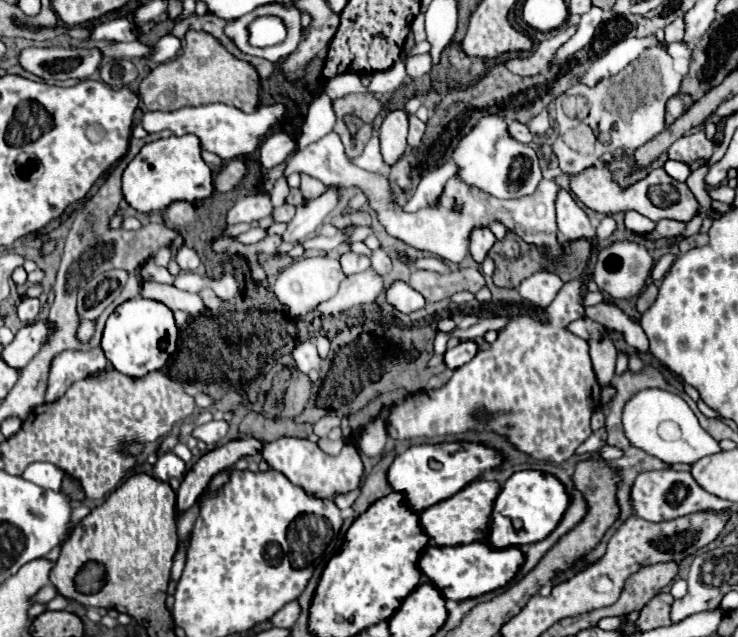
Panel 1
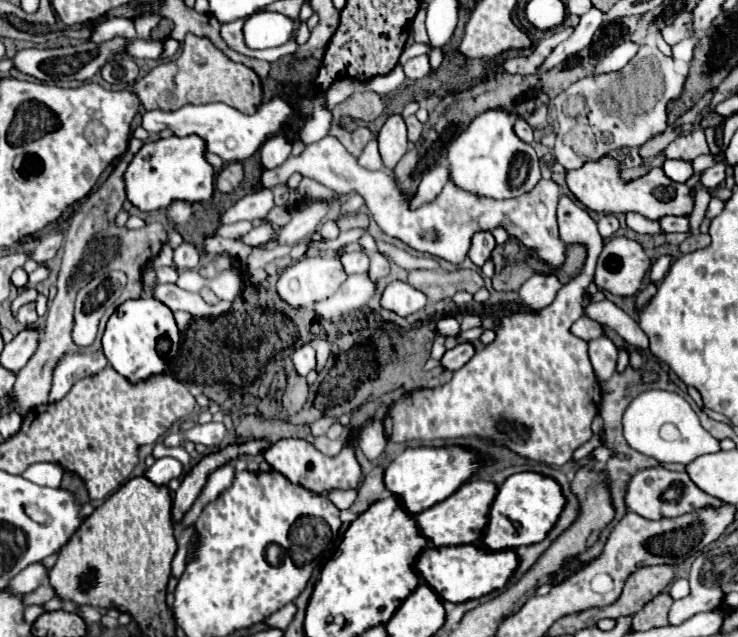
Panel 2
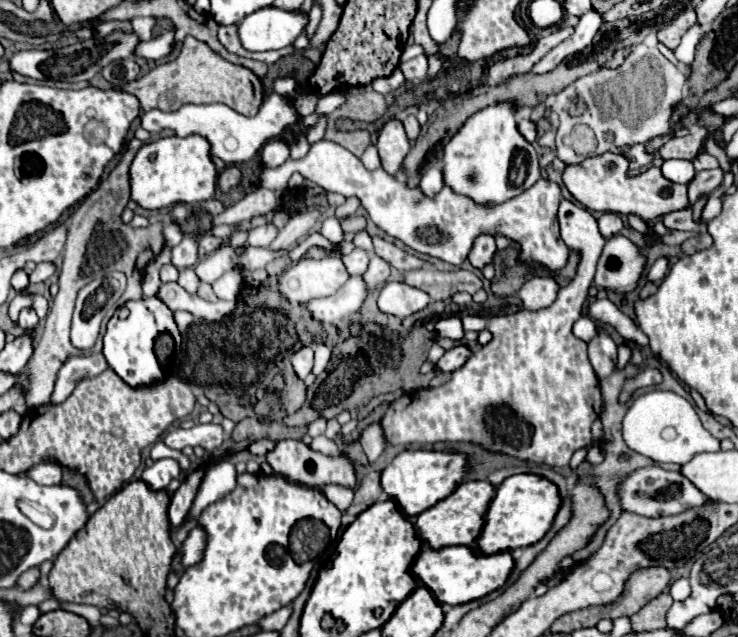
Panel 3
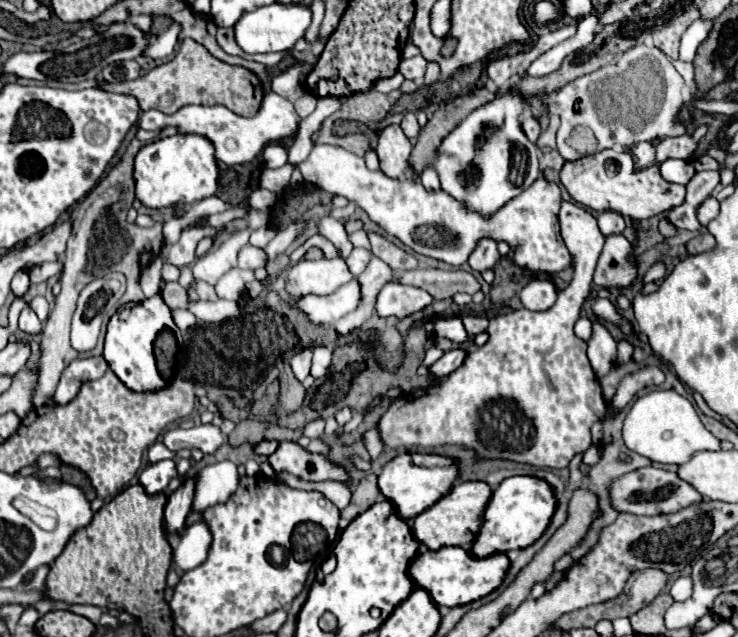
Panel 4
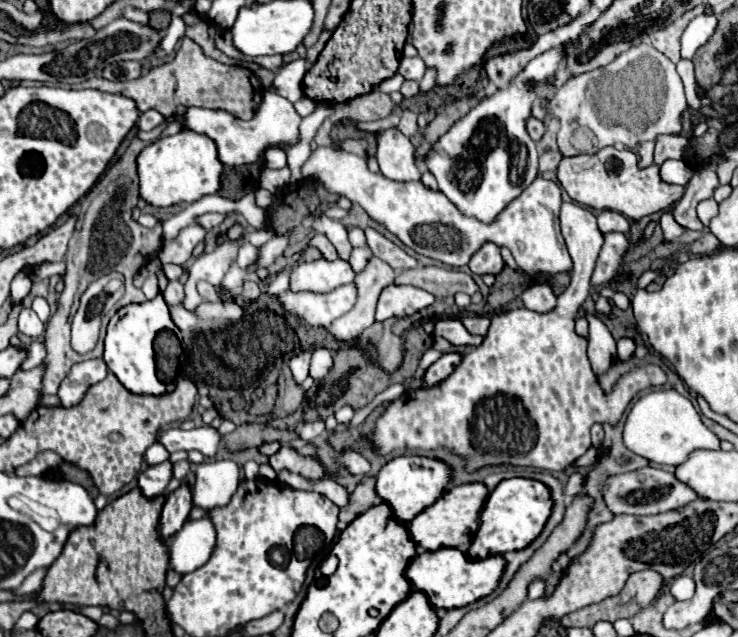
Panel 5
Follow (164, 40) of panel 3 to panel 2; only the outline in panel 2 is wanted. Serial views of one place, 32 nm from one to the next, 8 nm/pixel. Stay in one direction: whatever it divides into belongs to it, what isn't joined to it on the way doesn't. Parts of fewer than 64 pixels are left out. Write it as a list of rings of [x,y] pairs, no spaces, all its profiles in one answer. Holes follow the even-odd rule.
[[[142,40],[140,42],[140,52],[138,52],[136,58],[152,58],[152,60],[156,60],[160,52],[162,52],[162,40],[158,40],[158,42]]]

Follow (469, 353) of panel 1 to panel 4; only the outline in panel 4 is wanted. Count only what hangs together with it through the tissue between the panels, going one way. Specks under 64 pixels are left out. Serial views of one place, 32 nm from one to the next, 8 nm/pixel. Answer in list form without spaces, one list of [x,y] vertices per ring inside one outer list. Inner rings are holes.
[[[454,348],[454,350],[446,352],[434,366],[430,366],[430,374],[432,374],[432,378],[448,376],[448,374],[454,372],[458,366],[462,366],[464,358],[466,358],[466,350],[462,350],[462,348]]]

